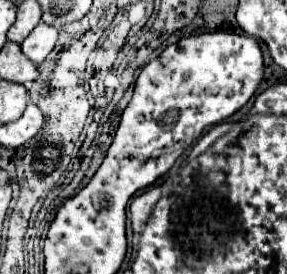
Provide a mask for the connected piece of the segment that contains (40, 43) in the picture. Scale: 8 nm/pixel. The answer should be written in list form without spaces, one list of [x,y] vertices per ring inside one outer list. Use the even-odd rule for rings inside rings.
[[[40,23],[38,27],[32,29],[32,33],[22,41],[22,53],[38,67],[48,53],[54,49],[58,39],[58,31],[46,23]]]

